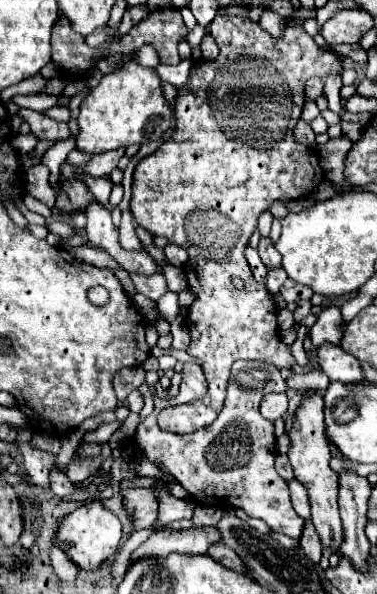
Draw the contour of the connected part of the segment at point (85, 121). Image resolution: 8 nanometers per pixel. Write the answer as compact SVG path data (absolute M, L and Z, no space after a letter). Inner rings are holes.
M125 60L125 68L119 72L109 74L107 78L101 78L99 86L93 88L85 100L79 106L79 134L77 134L77 150L85 154L103 154L109 150L117 148L127 148L131 144L147 144L153 140L159 140L171 126L173 126L173 110L167 104L163 90L161 90L161 80L159 76L135 60Z

